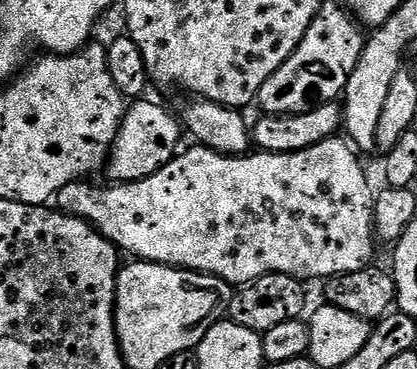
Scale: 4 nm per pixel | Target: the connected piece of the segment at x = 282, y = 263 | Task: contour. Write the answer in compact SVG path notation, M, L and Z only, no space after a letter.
M347 139L323 140L306 150L297 152L256 150L242 156L224 156L221 152L215 152L203 146L192 146L189 152L183 152L173 156L165 168L159 168L157 172L141 180L131 180L129 184L112 182L107 185L109 188L99 188L96 184L88 184L89 182L67 184L58 197L59 207L68 215L85 220L96 231L101 232L111 244L115 244L121 253L129 252L132 255L129 257L146 260L149 264L168 264L172 268L187 268L190 272L208 272L233 286L249 284L251 280L257 280L271 272L295 276L301 282L309 282L308 280L324 282L330 276L362 270L373 263L372 255L376 252L376 244L378 245L374 191L372 192L371 186L368 185L368 176L364 173L363 166L360 165L359 158L361 159L361 157L357 155L353 145Z

